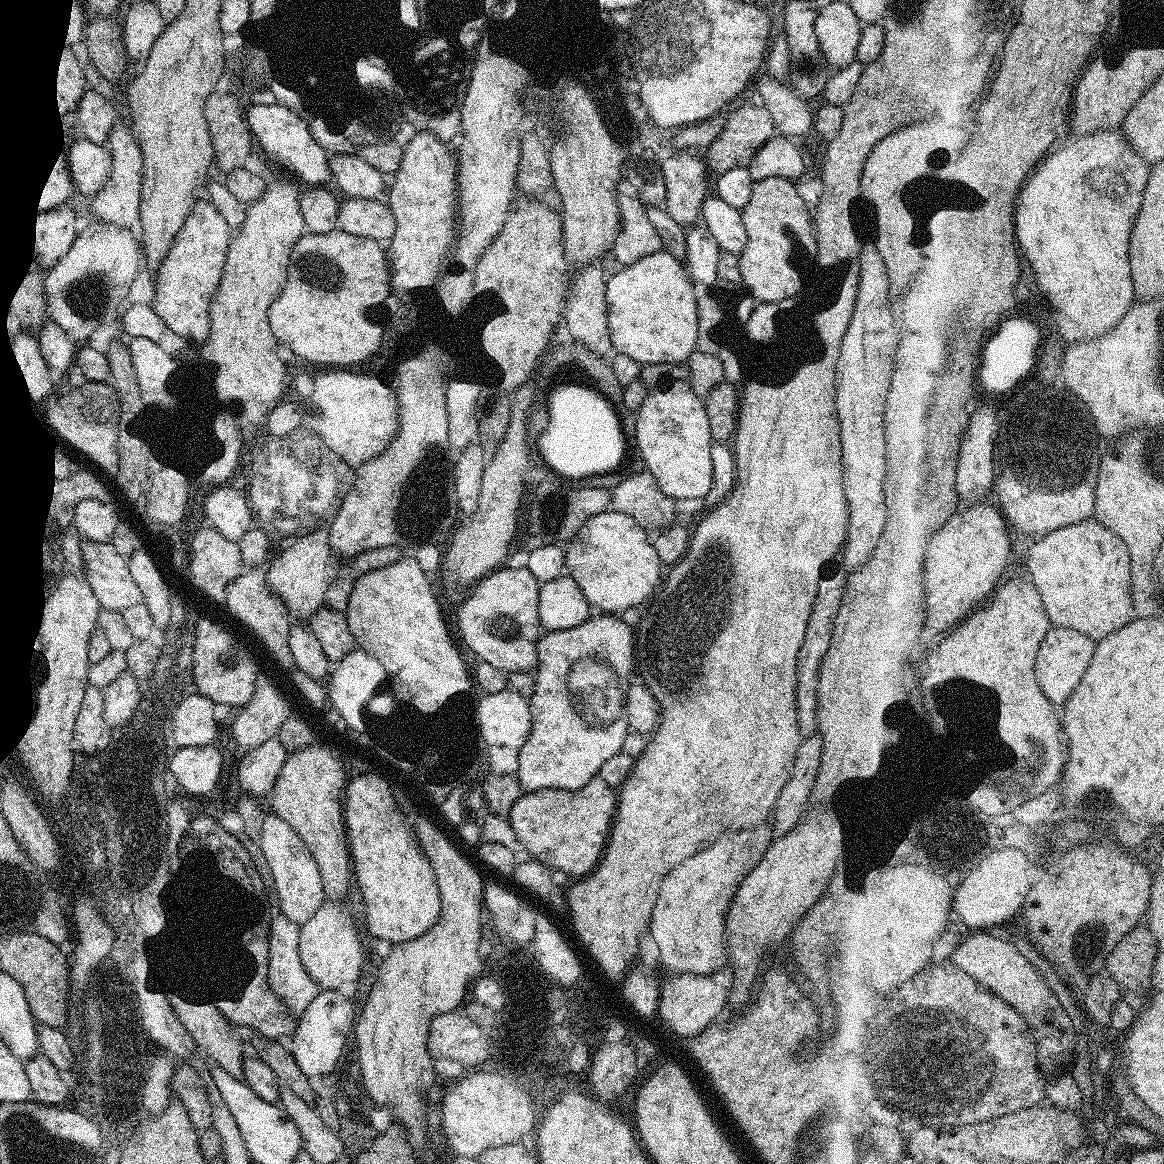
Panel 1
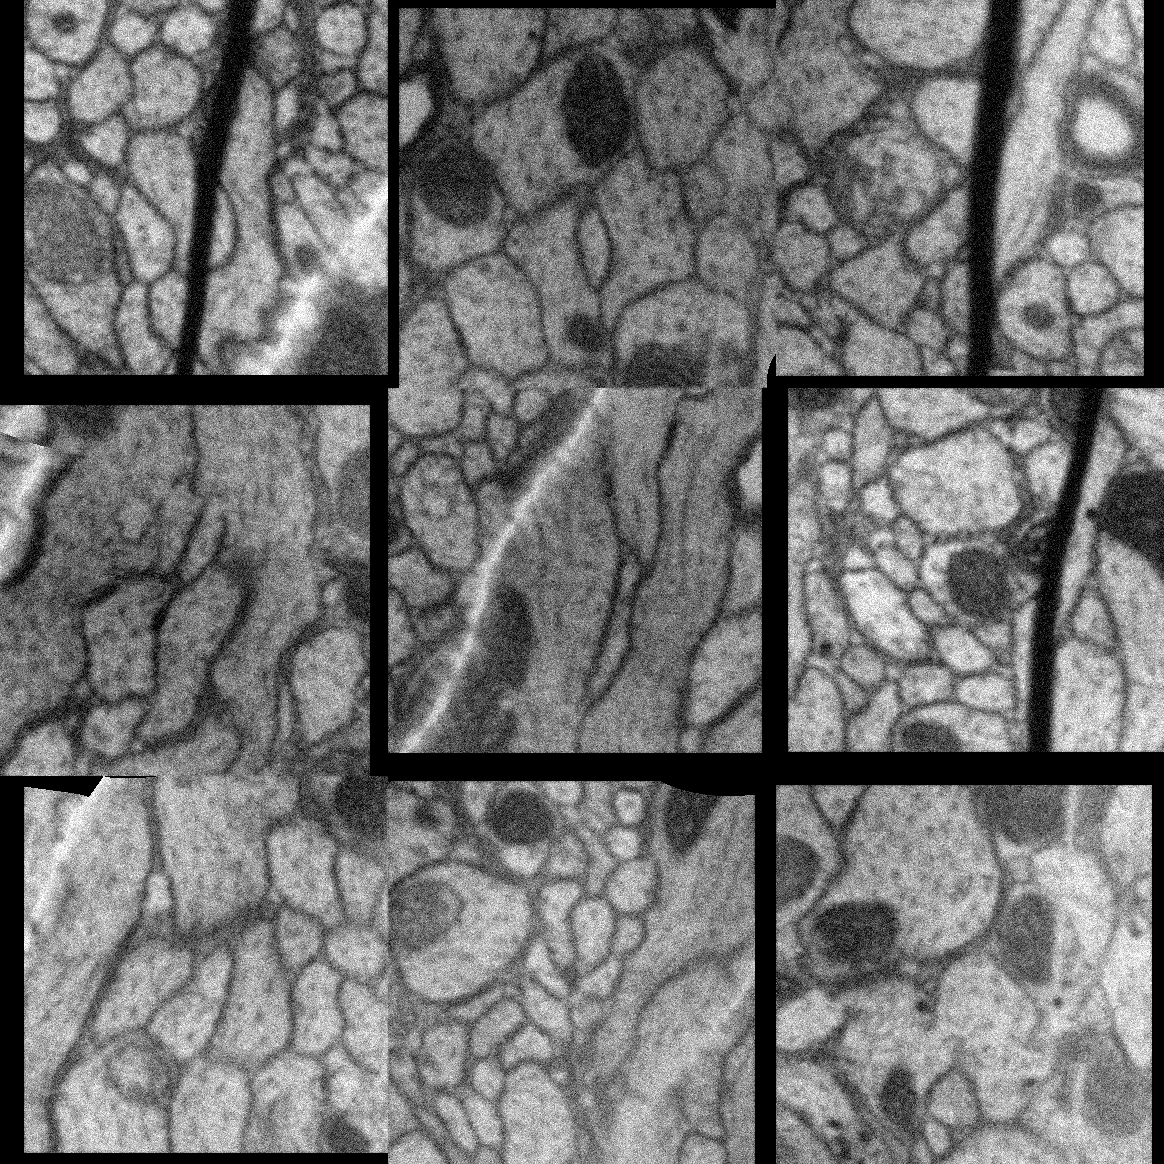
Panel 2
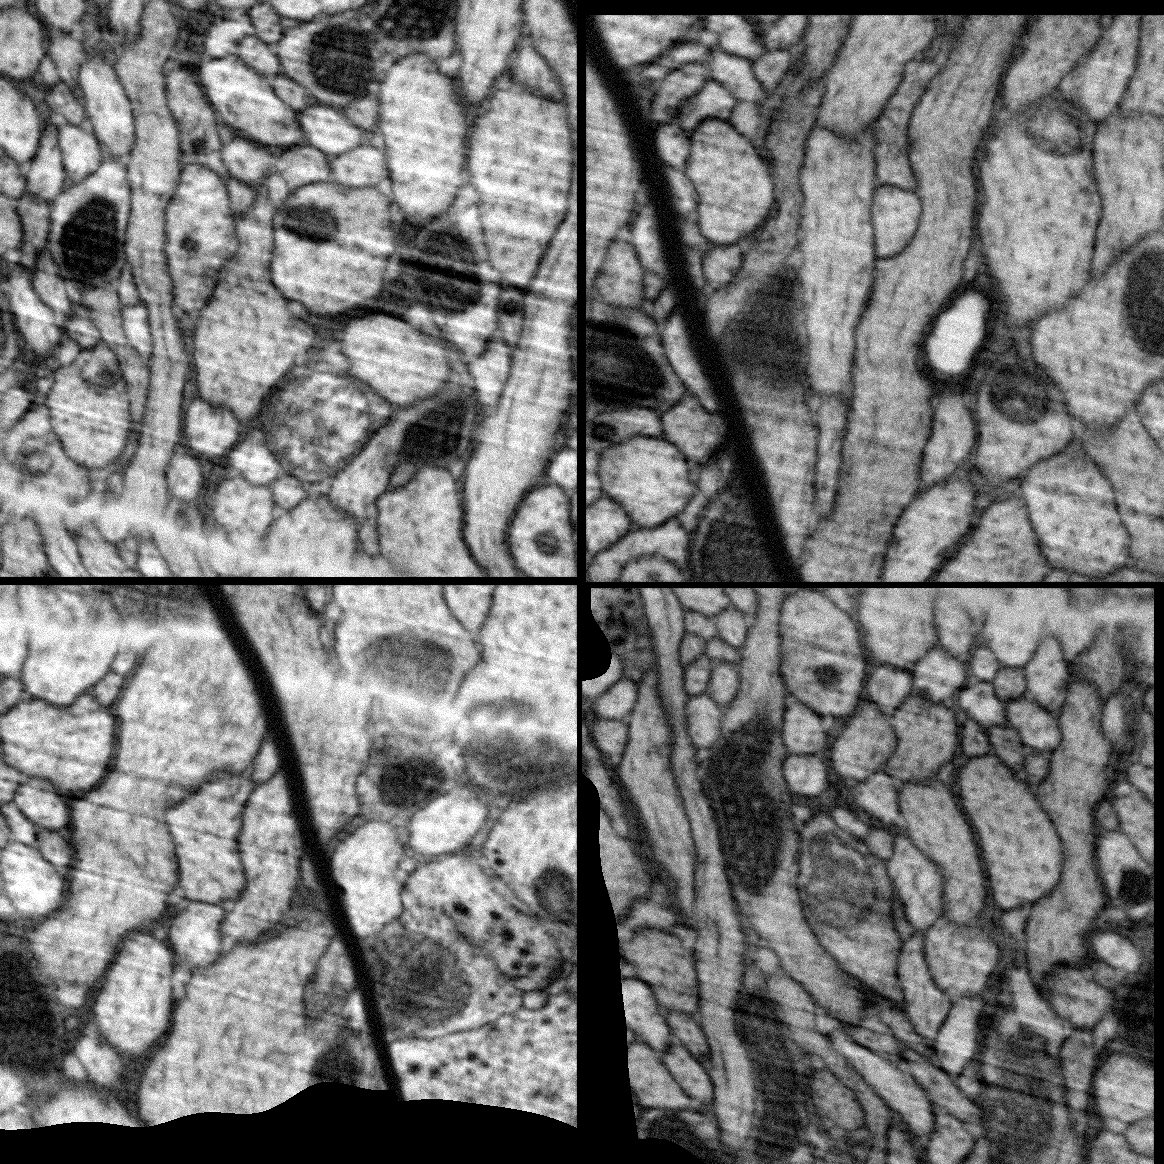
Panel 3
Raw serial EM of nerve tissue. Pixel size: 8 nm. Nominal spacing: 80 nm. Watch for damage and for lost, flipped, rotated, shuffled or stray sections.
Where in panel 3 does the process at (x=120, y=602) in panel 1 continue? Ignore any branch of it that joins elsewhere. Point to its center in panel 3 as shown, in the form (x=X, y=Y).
(x=698, y=593)

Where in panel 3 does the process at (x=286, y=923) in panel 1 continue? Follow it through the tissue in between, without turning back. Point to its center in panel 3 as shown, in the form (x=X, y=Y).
(x=927, y=1007)

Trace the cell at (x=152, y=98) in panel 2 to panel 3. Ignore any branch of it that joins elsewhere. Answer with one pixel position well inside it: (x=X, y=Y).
(x=927, y=732)

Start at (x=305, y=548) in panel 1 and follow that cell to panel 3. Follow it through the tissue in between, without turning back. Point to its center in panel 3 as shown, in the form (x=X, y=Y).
(x=321, y=541)

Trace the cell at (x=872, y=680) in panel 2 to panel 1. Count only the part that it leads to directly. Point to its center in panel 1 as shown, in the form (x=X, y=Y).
(x=247, y=188)

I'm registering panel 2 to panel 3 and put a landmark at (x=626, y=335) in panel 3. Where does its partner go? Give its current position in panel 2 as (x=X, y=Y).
(x=1116, y=100)

